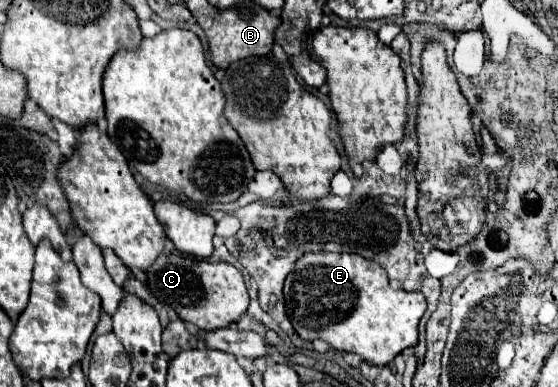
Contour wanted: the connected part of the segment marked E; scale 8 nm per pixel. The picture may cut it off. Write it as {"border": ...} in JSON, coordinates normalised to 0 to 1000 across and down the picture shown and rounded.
{"border":[[[634,654],[541,659],[509,726],[509,773],[513,814],[545,881],[563,881],[570,866],[577,881],[588,881],[595,902],[642,912],[652,933],[670,943],[695,943],[720,902],[742,897],[749,886],[749,835],[763,804],[763,773],[756,757],[703,747],[692,700],[677,680],[656,674]]]}

